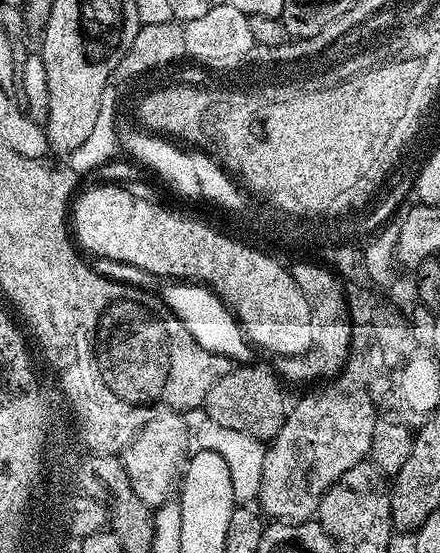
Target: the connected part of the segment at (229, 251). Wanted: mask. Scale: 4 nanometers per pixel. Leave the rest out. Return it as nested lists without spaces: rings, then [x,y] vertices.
[[[100,183],[87,189],[89,190],[82,197],[80,194],[76,198],[71,209],[71,229],[75,234],[76,244],[82,250],[90,249],[91,252],[98,253],[98,258],[104,260],[133,264],[143,271],[153,273],[158,279],[176,279],[178,282],[194,282],[208,286],[232,310],[245,336],[258,350],[261,348],[269,353],[278,353],[278,358],[284,359],[305,353],[313,347],[313,312],[303,291],[299,291],[295,279],[284,265],[261,255],[258,251],[241,250],[241,245],[230,247],[224,239],[217,238],[217,233],[209,233],[209,229],[201,229],[201,225],[169,217],[161,203],[156,200],[148,201],[145,197],[136,197],[129,190],[132,188],[122,187],[120,184]]]

